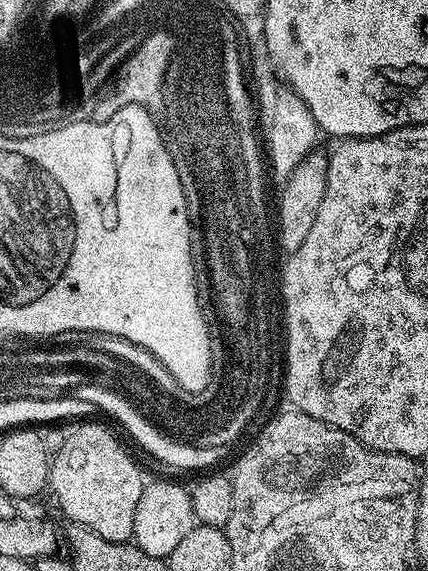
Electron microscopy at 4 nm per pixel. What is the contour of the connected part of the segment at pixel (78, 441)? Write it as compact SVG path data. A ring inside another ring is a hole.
M79 422L66 437L62 437L58 448L54 449L53 459L49 464L49 492L55 495L59 508L68 516L71 524L80 524L96 532L101 538L109 542L125 542L131 535L131 518L135 513L135 506L139 495L143 493L145 480L139 477L139 468L131 461L131 456L119 445L119 440L107 428L99 424Z

